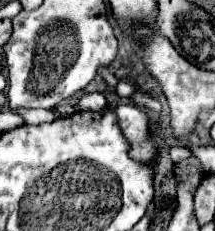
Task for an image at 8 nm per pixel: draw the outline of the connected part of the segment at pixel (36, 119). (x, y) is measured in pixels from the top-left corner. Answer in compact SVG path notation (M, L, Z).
M19 108L16 111L25 119L27 125L41 125L41 123L53 123L57 119L55 111L45 111L45 109L35 109L35 111L27 111L27 108Z

